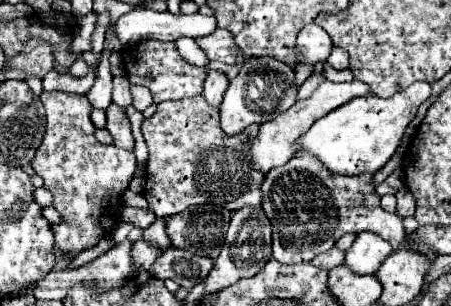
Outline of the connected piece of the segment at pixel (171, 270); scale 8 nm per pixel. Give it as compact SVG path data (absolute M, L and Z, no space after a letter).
M171 247L153 263L151 275L157 279L173 279L179 287L193 287L209 275L211 267L211 257L189 255L189 251Z

